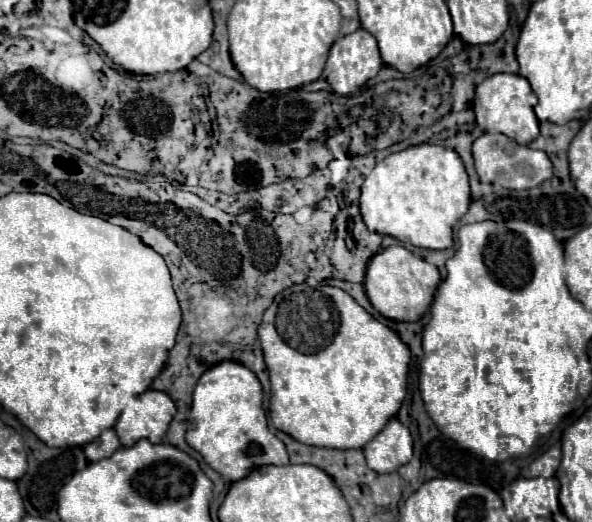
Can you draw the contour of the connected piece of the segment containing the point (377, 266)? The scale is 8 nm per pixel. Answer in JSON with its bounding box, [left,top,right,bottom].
[363,246,439,322]

